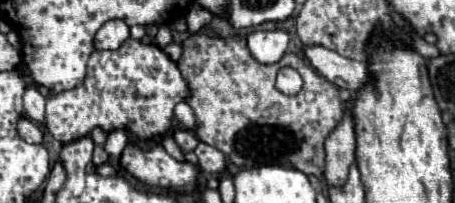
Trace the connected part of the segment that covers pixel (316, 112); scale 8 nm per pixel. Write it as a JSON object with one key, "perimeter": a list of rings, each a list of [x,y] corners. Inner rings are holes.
{"perimeter":[[[191,34],[183,42],[183,56],[177,62],[185,80],[191,88],[191,98],[187,98],[187,104],[193,108],[197,118],[197,138],[209,146],[215,146],[221,150],[227,158],[227,172],[237,174],[243,168],[257,168],[257,166],[285,166],[285,168],[297,168],[305,172],[307,176],[323,176],[325,170],[325,148],[323,142],[327,134],[337,126],[337,122],[343,116],[343,106],[339,100],[339,88],[335,84],[329,84],[303,56],[299,54],[285,54],[275,64],[261,64],[253,60],[247,40],[239,34],[229,38],[211,38],[207,34]],[[289,66],[297,70],[303,78],[303,88],[295,96],[285,96],[275,88],[275,76],[279,68]]]}

